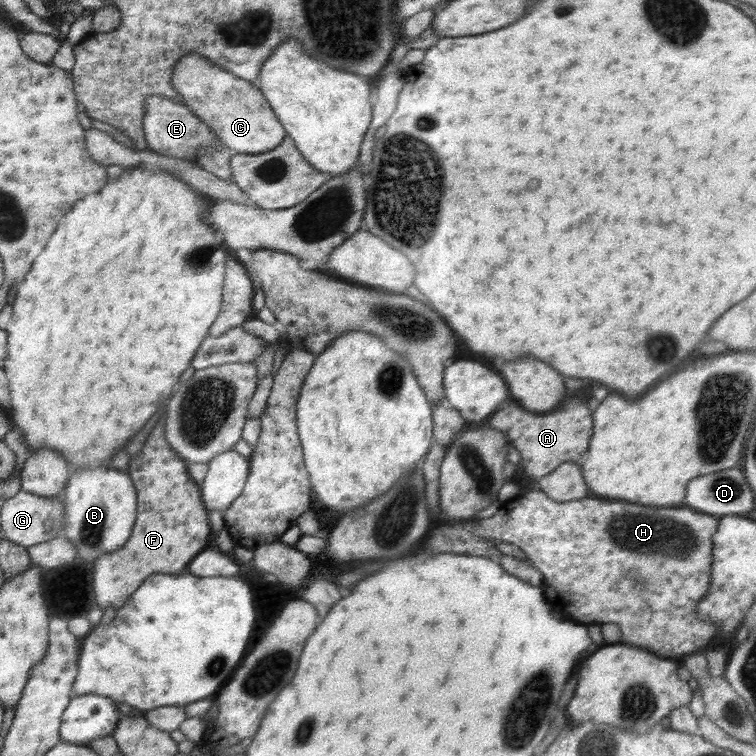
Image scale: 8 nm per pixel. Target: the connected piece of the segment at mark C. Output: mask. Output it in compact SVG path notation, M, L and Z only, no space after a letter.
M186 53L173 68L172 85L181 96L181 102L189 106L197 117L209 126L219 138L235 153L260 154L274 150L287 135L285 128L274 114L262 91L252 82L244 80L226 69L207 61L200 53Z

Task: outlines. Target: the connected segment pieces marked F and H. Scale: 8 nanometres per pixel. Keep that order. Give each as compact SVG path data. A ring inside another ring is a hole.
M164 418L154 426L154 430L148 434L146 444L134 460L128 464L128 474L132 479L137 493L137 515L136 520L125 545L113 553L105 554L94 562L95 602L103 610L114 607L116 610L125 605L129 596L141 586L142 581L151 574L178 574L186 571L196 554L207 548L206 540L210 538L208 510L201 498L199 487L187 469L187 462L166 442L164 438Z
M534 488L519 499L512 498L502 503L494 516L473 518L434 529L426 548L434 555L456 553L483 556L499 564L499 556L504 554L487 547L482 538L488 542L492 538L514 544L542 573L543 593L553 612L586 626L595 623L618 625L622 642L672 659L701 652L717 634L717 626L712 621L698 618L696 604L707 595L711 585L713 536L718 525L718 518L690 508L638 506L591 494L578 500L556 502L542 490Z

